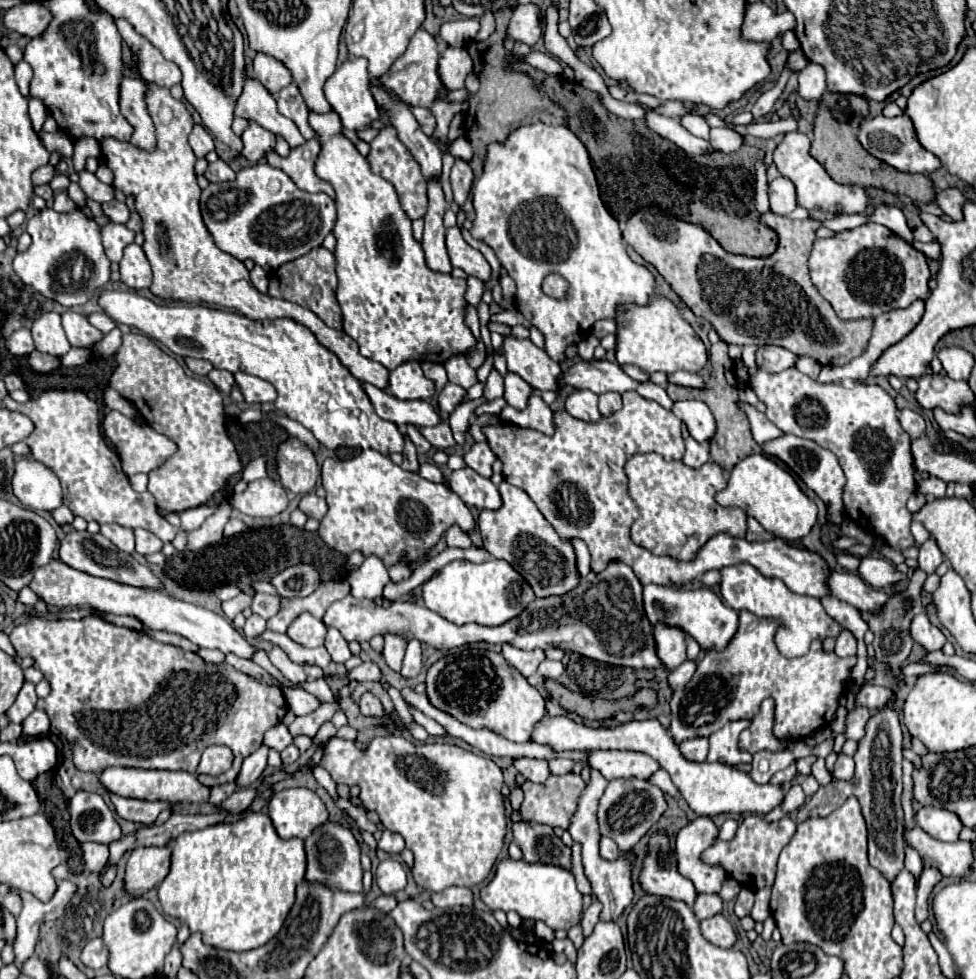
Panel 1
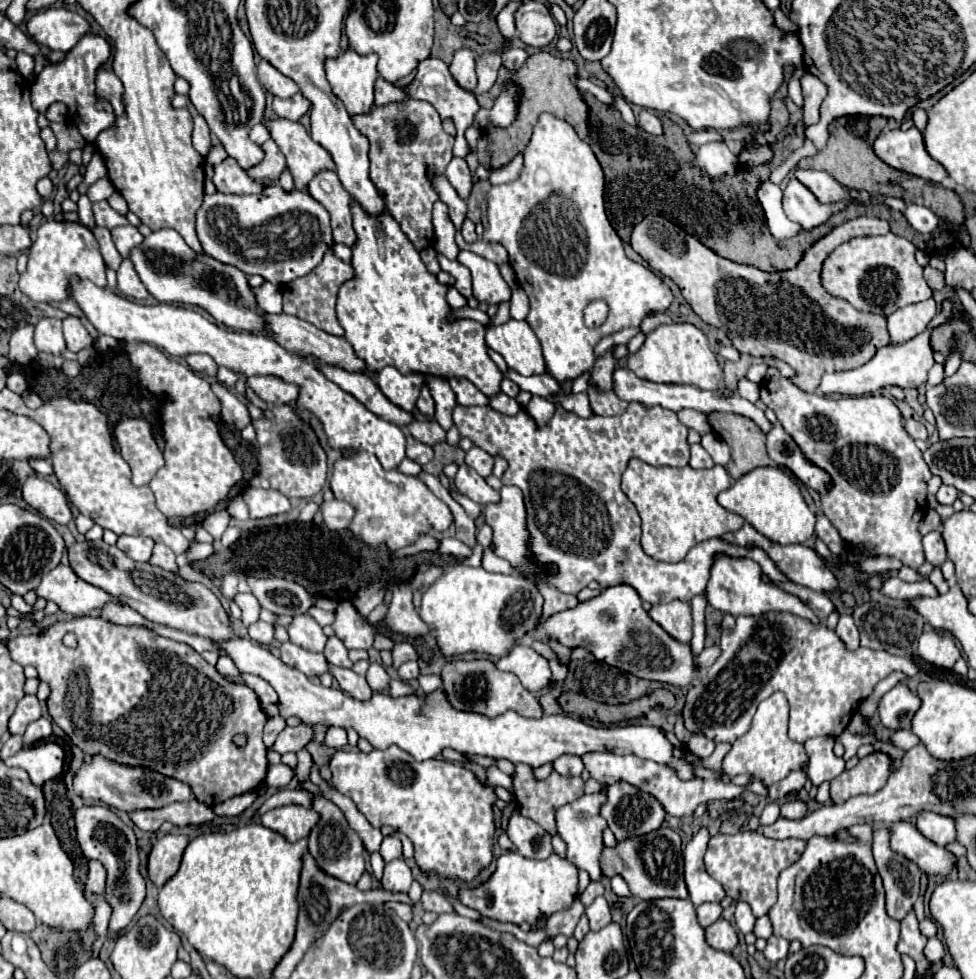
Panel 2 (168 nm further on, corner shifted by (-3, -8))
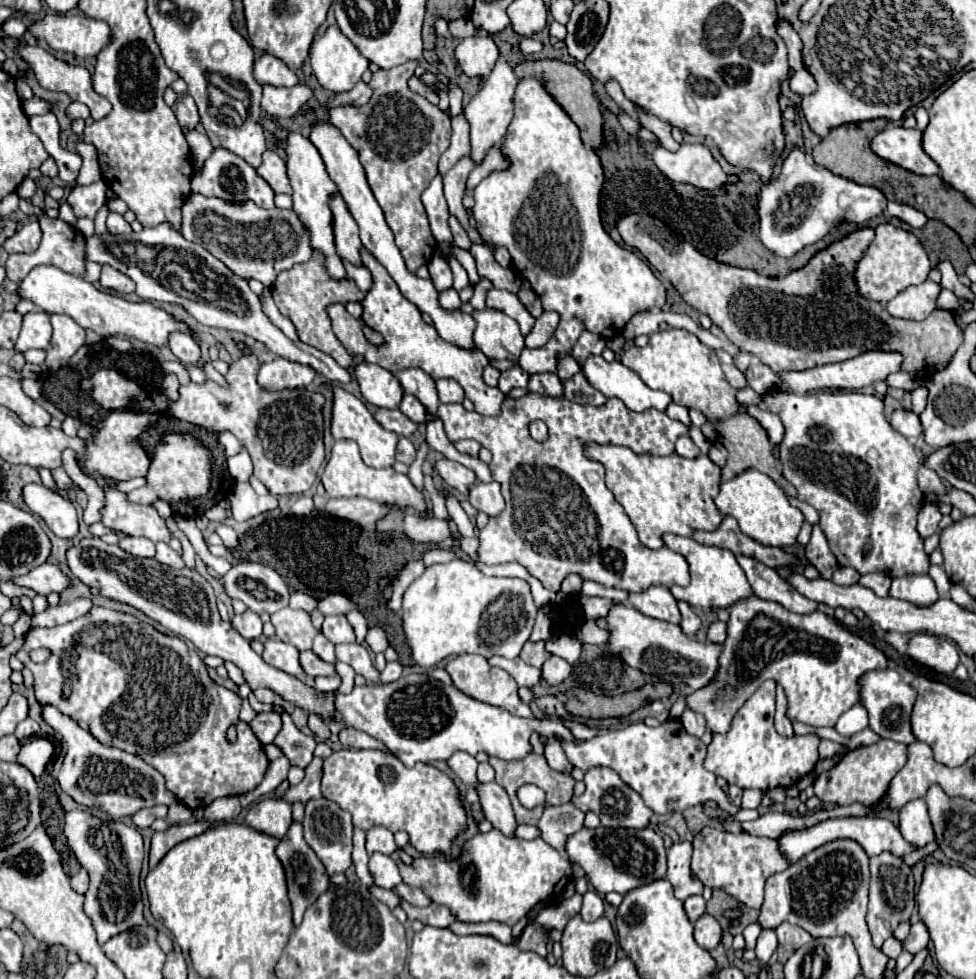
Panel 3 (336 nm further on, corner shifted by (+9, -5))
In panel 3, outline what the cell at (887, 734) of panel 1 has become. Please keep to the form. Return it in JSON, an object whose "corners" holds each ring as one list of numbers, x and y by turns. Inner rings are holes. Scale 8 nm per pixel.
{"corners":[[882,853,880,857,870,859,870,903,868,903,868,913,866,913,866,923,872,933,874,947,880,949,882,943,892,937,894,929,902,921,910,921,912,909,914,909,914,877,912,869,904,865,898,857,892,853]]}

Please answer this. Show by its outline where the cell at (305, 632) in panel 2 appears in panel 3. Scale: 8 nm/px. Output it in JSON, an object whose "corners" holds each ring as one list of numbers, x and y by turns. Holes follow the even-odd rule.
{"corners":[[284,607,284,609,276,611,272,615,272,625,276,627,278,639,294,645,300,651,310,649,312,641,314,641,314,633,318,635,318,631,314,629,314,625,310,621,310,615,302,609]]}

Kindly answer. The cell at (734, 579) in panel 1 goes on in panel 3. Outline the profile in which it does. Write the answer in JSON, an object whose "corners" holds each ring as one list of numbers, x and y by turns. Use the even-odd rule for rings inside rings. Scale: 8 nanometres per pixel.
{"corners":[[672,533,662,535,662,541,668,549,680,553,690,565,690,585,686,585,686,587,672,585,670,587,670,593,678,601,686,601,690,607,718,609,718,607,730,607,736,601,746,599,746,597,752,595,752,589,748,587,746,575,744,575,742,567,738,565,732,551,720,549,720,547,706,547,706,545,696,543,690,537,680,537,680,535,672,535]]}

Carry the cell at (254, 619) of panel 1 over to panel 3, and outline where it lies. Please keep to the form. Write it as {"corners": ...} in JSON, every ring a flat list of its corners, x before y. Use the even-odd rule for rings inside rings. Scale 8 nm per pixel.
{"corners":[[246,609,246,611,240,613,240,615,234,615,234,617,232,617,232,627,234,627,244,639,248,639,248,641,262,637,262,621,260,621,260,617,258,617,254,611,250,611,250,609]]}

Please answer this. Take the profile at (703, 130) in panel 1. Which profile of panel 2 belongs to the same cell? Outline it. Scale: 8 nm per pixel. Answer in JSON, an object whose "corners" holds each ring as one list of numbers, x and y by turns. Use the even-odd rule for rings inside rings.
{"corners":[[708,142,698,148,696,164,712,178,720,178,722,174,732,174,732,170,736,170,738,158,724,142]]}

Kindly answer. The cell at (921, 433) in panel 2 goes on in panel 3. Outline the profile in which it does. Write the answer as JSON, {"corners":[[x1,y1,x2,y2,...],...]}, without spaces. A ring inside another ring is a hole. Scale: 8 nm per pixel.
{"corners":[[896,409,896,411,892,413,890,425,892,425,900,435,904,435,906,439,916,439,918,435,922,435,922,425,920,425,918,415,914,415,912,411,906,411,906,409]]}

